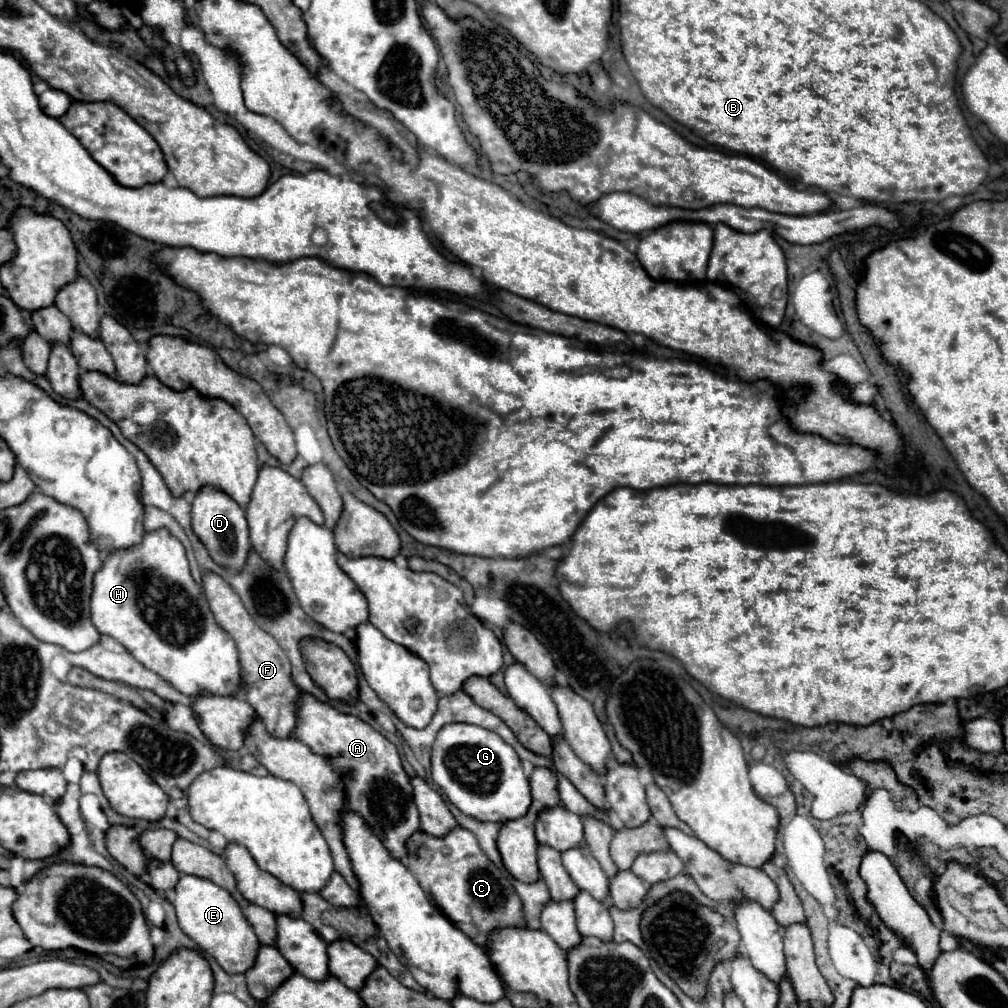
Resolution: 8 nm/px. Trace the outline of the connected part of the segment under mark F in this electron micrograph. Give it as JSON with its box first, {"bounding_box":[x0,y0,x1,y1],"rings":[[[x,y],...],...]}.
{"bounding_box":[203,570,301,738],"rings":[[[205,570],[203,592],[207,596],[207,602],[211,606],[215,620],[237,644],[239,662],[241,662],[241,676],[249,684],[249,690],[245,692],[243,698],[265,720],[267,730],[273,736],[289,738],[295,728],[295,710],[297,710],[297,698],[299,698],[301,690],[291,680],[291,664],[287,660],[287,654],[279,648],[277,640],[271,634],[263,632],[255,624],[255,620],[251,620],[251,614],[243,608],[239,594],[219,574]]]}

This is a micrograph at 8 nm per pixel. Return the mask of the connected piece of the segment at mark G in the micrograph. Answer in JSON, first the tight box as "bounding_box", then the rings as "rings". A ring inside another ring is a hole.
{"bounding_box":[431,724,531,822],"rings":[[[445,724],[431,750],[431,778],[467,816],[481,822],[507,822],[527,814],[531,806],[529,778],[515,750],[495,732],[475,724]]]}

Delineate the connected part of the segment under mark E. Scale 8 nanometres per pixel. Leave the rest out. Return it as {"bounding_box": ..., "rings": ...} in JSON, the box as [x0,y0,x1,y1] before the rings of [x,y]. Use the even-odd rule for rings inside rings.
{"bounding_box":[173,874,259,974],"rings":[[[181,874],[179,882],[175,884],[173,906],[183,932],[191,936],[191,940],[195,940],[201,950],[211,954],[225,972],[243,974],[253,966],[259,940],[253,928],[247,924],[241,908],[227,890],[219,888],[211,880],[191,874]]]}

